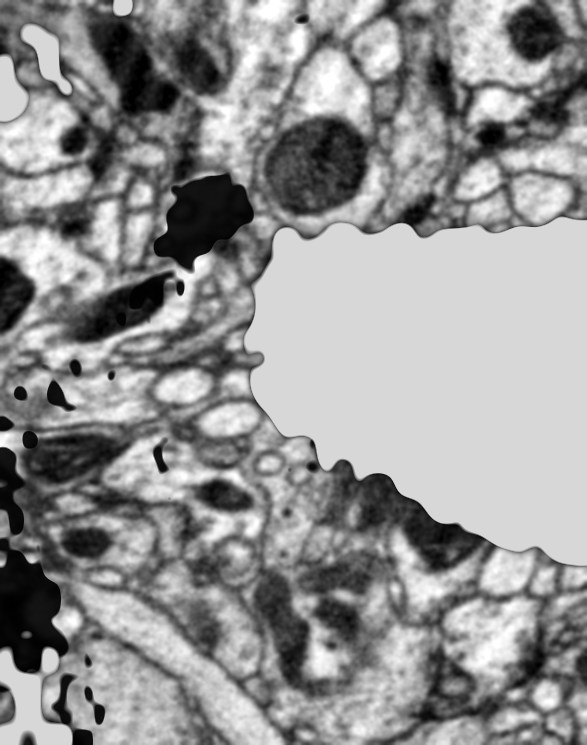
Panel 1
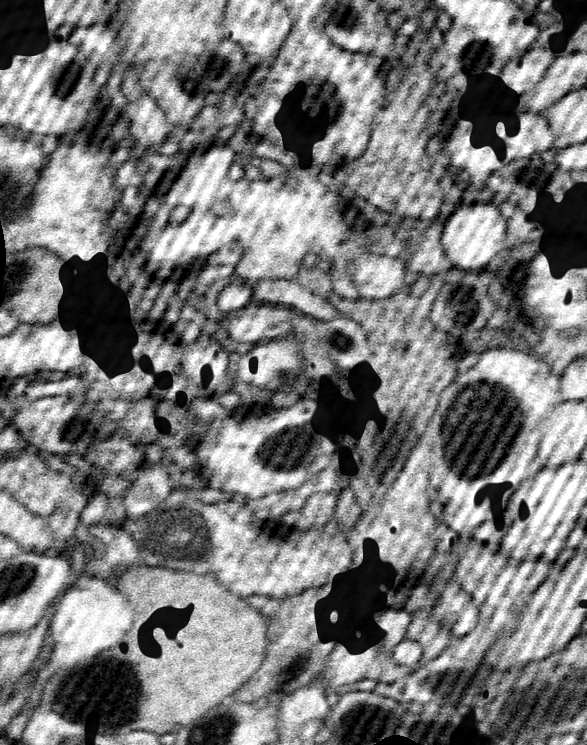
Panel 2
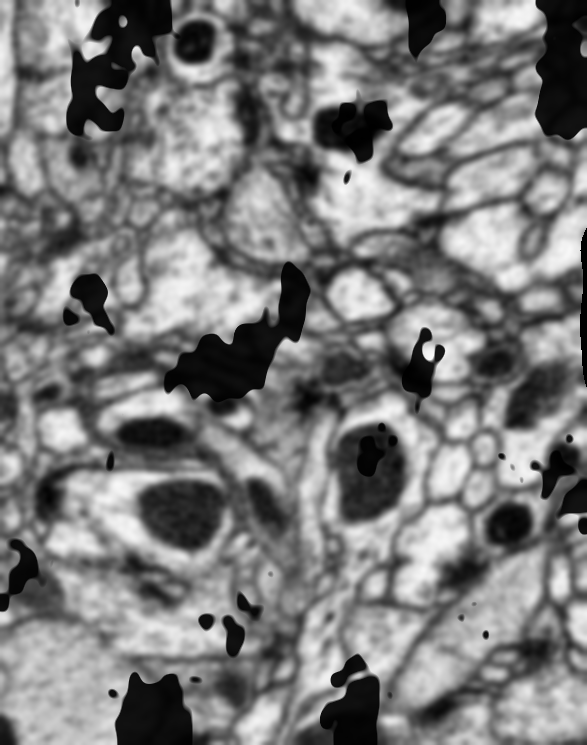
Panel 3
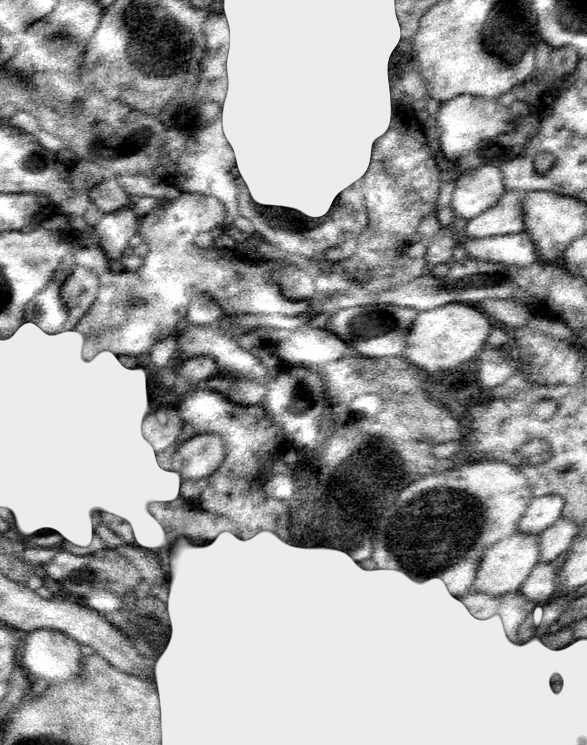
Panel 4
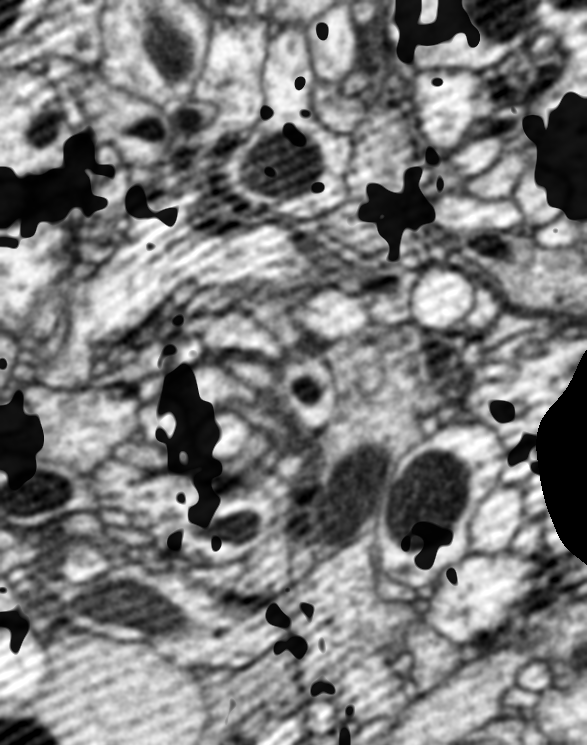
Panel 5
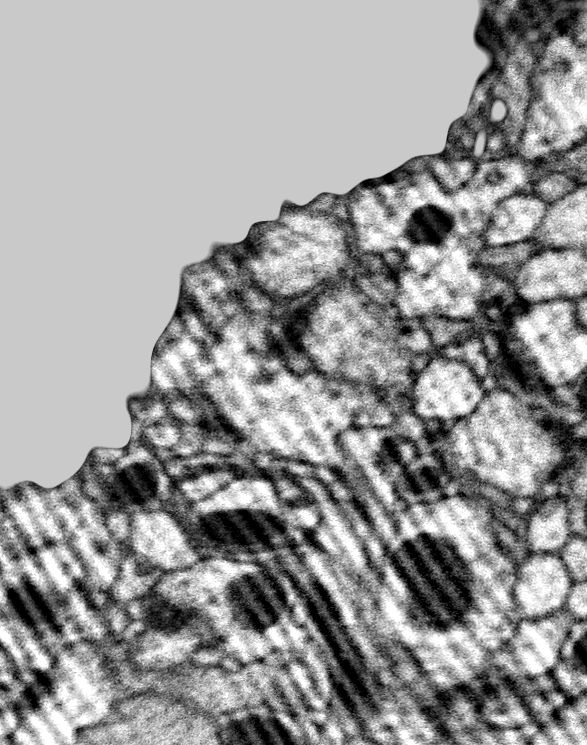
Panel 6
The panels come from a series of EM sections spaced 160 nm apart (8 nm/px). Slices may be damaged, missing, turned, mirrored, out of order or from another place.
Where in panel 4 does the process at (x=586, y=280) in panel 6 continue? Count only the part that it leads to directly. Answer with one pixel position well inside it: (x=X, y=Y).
(x=551, y=222)

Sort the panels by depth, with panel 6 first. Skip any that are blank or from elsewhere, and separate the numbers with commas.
6, 3, 2, 5, 4, 1

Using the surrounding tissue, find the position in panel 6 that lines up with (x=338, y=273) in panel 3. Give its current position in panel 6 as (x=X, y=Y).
(x=426, y=365)

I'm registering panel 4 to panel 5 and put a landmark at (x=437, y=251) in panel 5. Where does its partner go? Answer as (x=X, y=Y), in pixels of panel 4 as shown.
(x=448, y=290)

